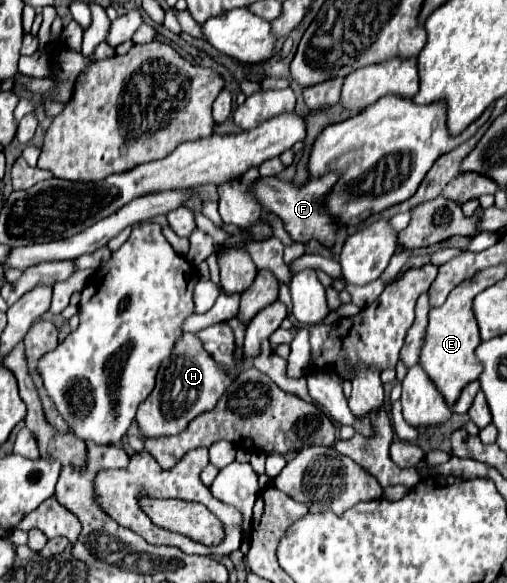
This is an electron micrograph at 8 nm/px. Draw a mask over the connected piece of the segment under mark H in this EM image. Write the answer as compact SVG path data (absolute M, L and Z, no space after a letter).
M183 334L167 362L159 368L155 390L147 396L145 402L141 402L137 410L141 434L145 438L179 434L195 416L213 410L229 384L231 376L213 362L213 358L201 348L201 342L193 334Z

